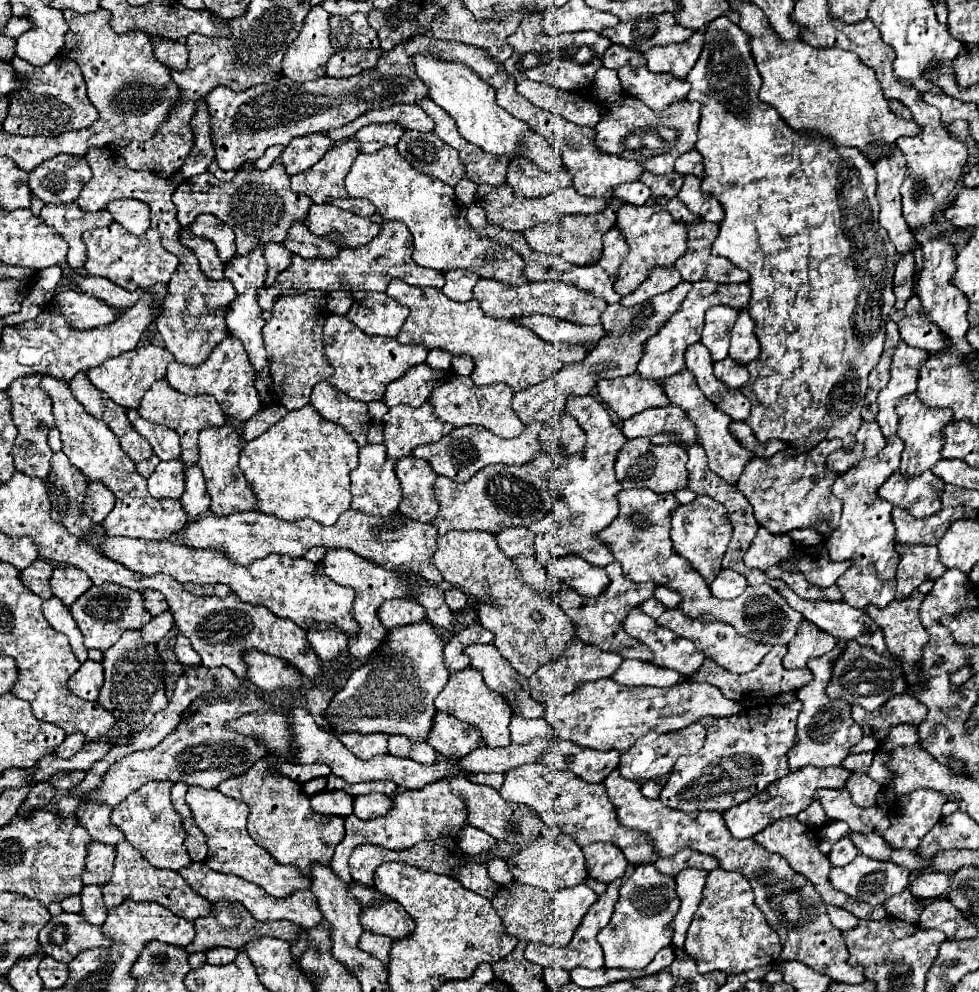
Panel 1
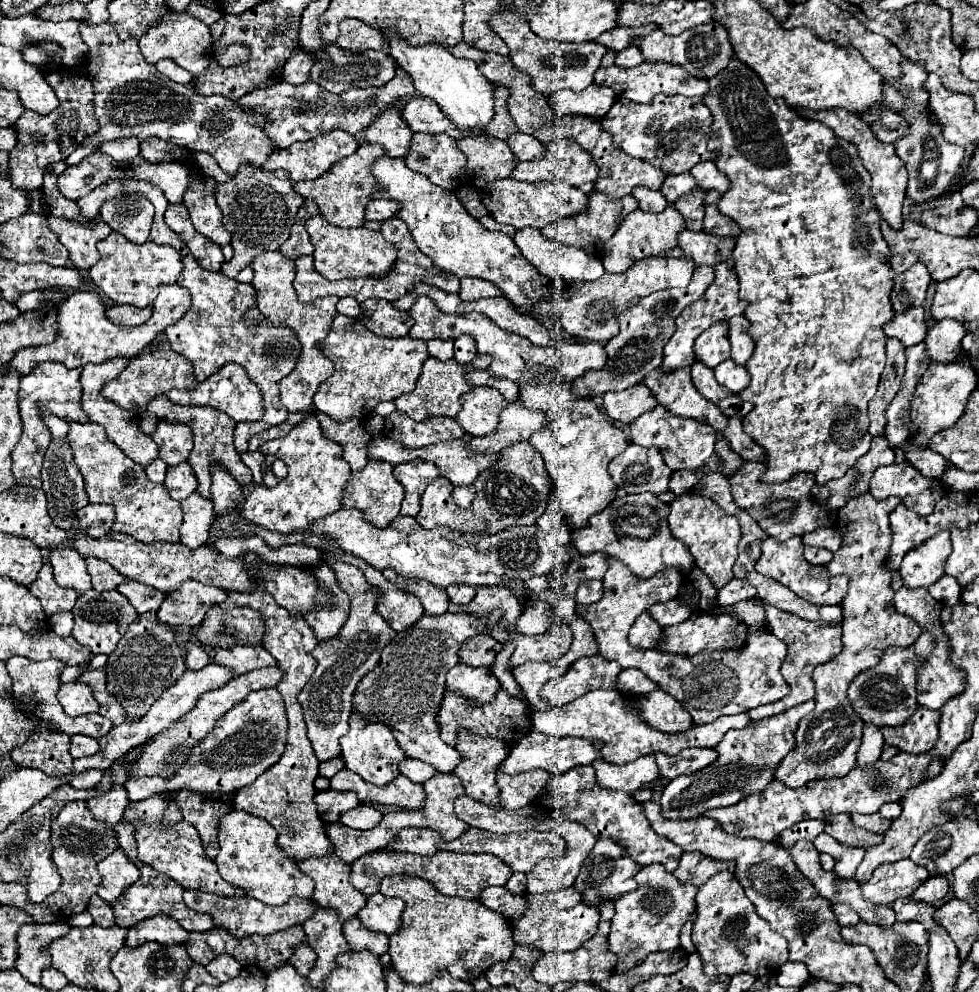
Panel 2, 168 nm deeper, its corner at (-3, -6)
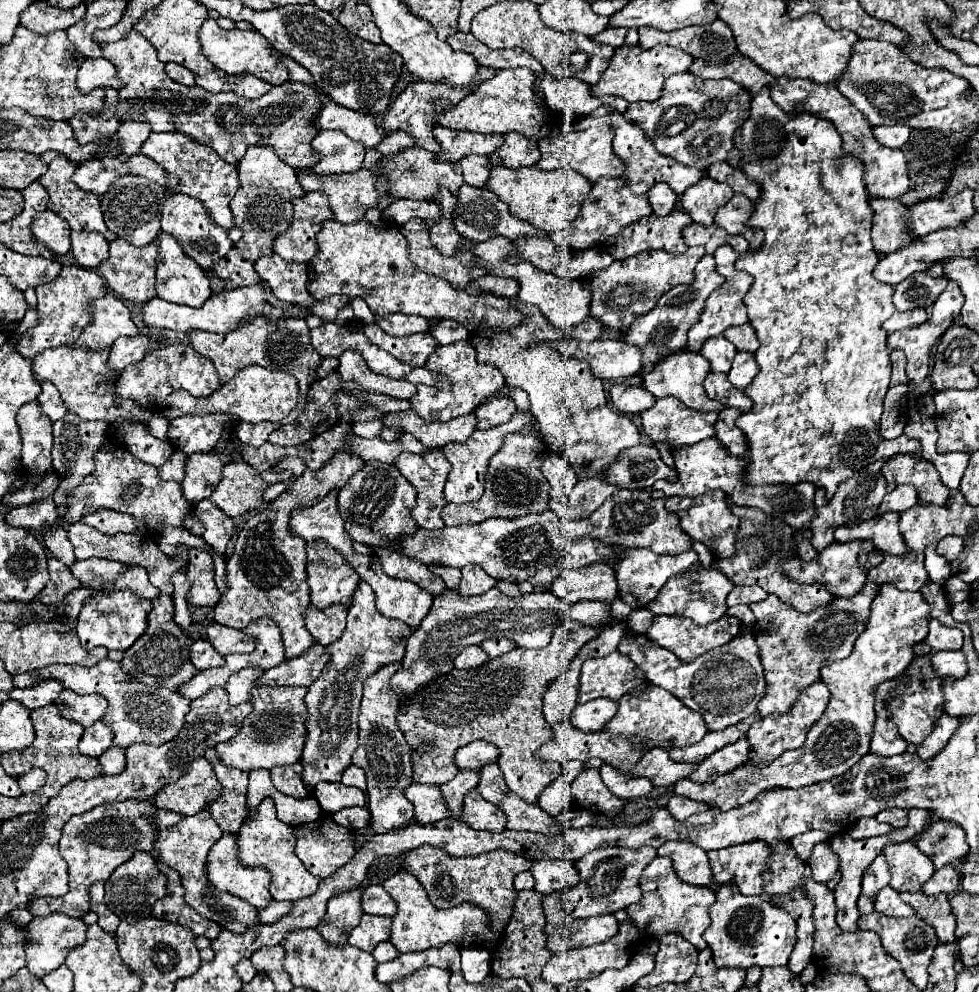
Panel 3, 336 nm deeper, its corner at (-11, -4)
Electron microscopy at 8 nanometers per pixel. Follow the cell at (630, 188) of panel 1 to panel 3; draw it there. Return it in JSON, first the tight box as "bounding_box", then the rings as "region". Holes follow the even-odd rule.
{"bounding_box":[649,183,677,217],"region":[[[659,183],[649,191],[649,201],[651,201],[653,213],[663,217],[663,215],[671,213],[671,209],[675,209],[677,193],[667,183]]]}

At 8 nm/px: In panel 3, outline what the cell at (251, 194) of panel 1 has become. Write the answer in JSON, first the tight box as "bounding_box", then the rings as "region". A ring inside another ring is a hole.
{"bounding_box":[209,145,305,291],"region":[[[259,145],[247,149],[245,157],[239,161],[239,181],[241,187],[237,189],[237,195],[231,201],[231,211],[235,217],[235,225],[243,231],[243,237],[223,259],[215,261],[215,267],[209,267],[223,281],[225,291],[259,283],[259,275],[253,269],[255,259],[273,251],[271,247],[275,237],[279,233],[285,233],[291,225],[293,219],[291,199],[305,195],[305,191],[299,185],[295,169],[283,163],[277,157],[275,149],[271,147]]]}

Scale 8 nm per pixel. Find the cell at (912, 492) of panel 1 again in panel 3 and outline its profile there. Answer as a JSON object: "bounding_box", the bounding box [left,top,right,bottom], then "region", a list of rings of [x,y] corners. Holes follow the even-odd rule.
{"bounding_box":[881,455,951,505],"region":[[[895,455],[885,461],[885,465],[881,467],[881,475],[889,483],[913,485],[921,501],[931,501],[935,505],[945,505],[951,493],[947,485],[943,485],[939,471],[923,457]]]}

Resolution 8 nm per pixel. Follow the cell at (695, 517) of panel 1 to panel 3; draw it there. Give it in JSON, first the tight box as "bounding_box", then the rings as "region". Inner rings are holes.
{"bounding_box":[663,491,739,559],"region":[[[711,491],[699,497],[663,497],[663,499],[667,509],[679,517],[679,525],[689,537],[705,543],[721,559],[731,557],[735,553],[735,535],[739,531],[739,519],[731,513],[725,493]]]}

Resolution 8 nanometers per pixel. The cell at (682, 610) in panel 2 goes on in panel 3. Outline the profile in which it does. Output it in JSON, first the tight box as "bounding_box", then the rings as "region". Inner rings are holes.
{"bounding_box":[645,561,735,625],"region":[[[697,561],[695,565],[691,565],[691,569],[687,569],[687,573],[677,573],[675,577],[671,577],[671,581],[667,581],[667,585],[659,591],[659,597],[655,597],[655,601],[651,601],[651,605],[647,605],[645,609],[649,609],[653,615],[679,615],[693,619],[697,625],[707,625],[727,613],[725,599],[733,587],[735,585],[727,581],[727,577],[723,577],[719,571],[705,569]]]}

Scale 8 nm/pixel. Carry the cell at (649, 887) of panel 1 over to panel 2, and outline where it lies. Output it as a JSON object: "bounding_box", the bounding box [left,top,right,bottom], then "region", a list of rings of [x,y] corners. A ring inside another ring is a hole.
{"bounding_box":[609,865,695,975],"region":[[[647,865],[637,875],[637,889],[619,897],[615,901],[615,917],[611,919],[609,947],[617,955],[615,973],[623,975],[643,963],[649,953],[655,951],[673,951],[679,947],[679,931],[689,915],[695,911],[695,885],[685,885],[675,879],[673,873],[667,873],[663,865]]]}

